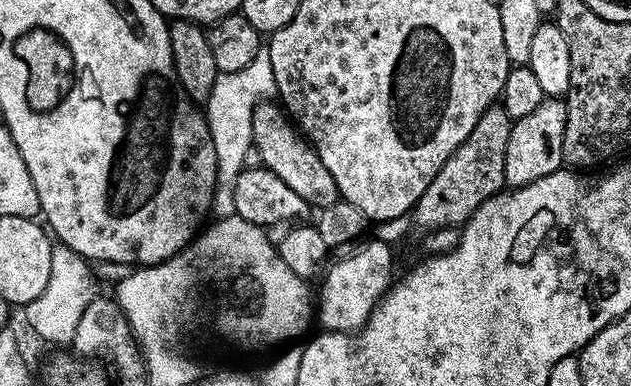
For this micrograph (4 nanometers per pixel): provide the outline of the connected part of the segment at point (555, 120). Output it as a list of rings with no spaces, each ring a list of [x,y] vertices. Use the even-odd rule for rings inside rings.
[[[544,97],[541,104],[529,116],[514,119],[509,132],[509,148],[505,152],[505,183],[508,187],[528,186],[533,180],[541,180],[541,176],[549,176],[557,172],[563,165],[563,141],[565,140],[566,101],[558,98]]]

